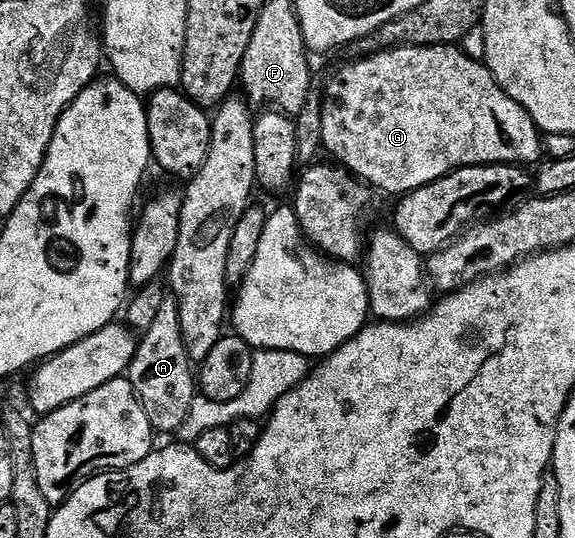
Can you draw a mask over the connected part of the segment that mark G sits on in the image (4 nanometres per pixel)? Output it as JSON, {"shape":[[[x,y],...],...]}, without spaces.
{"shape":[[[401,46],[395,50],[380,50],[377,54],[358,56],[347,66],[342,66],[334,74],[334,79],[324,89],[322,100],[322,115],[324,116],[324,140],[322,141],[325,153],[331,154],[337,165],[347,169],[355,178],[375,191],[383,190],[386,194],[401,196],[410,194],[416,188],[424,188],[445,174],[459,170],[465,166],[486,165],[535,165],[541,161],[544,151],[542,149],[542,134],[535,121],[528,112],[512,100],[499,86],[483,61],[469,58],[458,46]]]}

